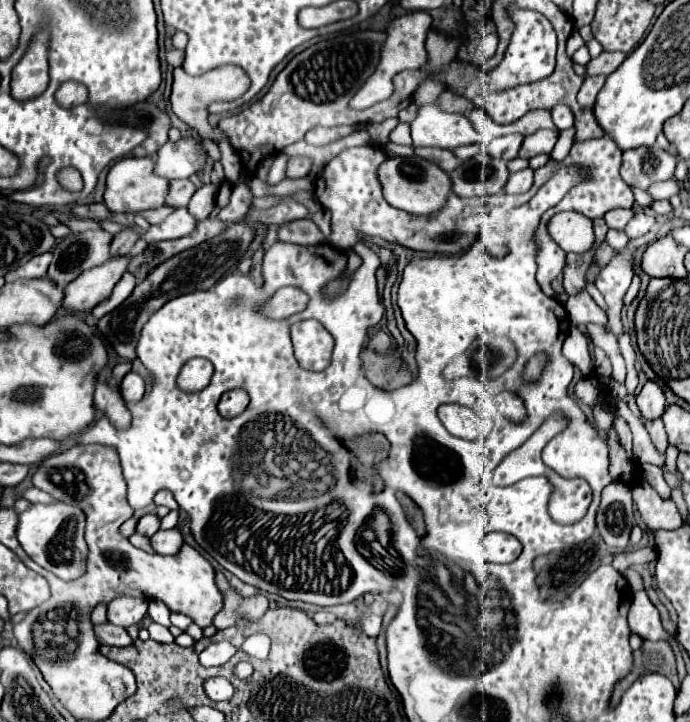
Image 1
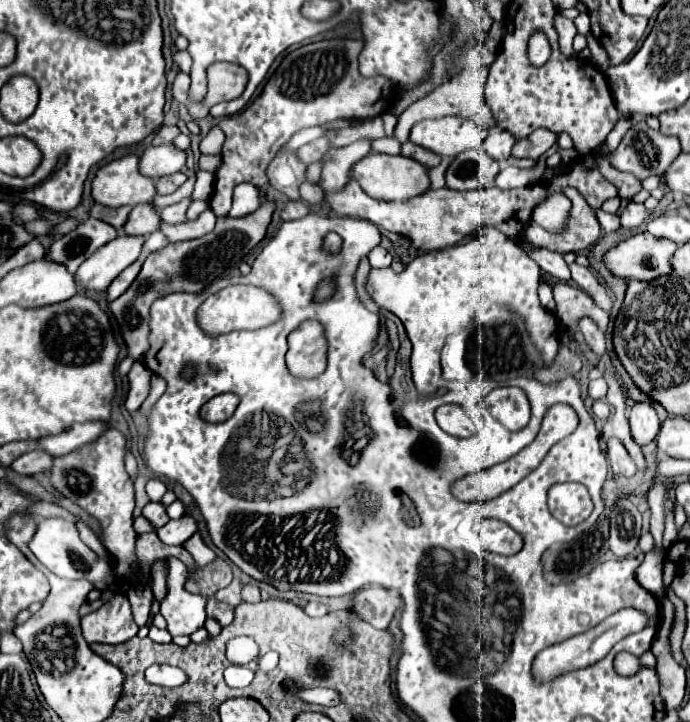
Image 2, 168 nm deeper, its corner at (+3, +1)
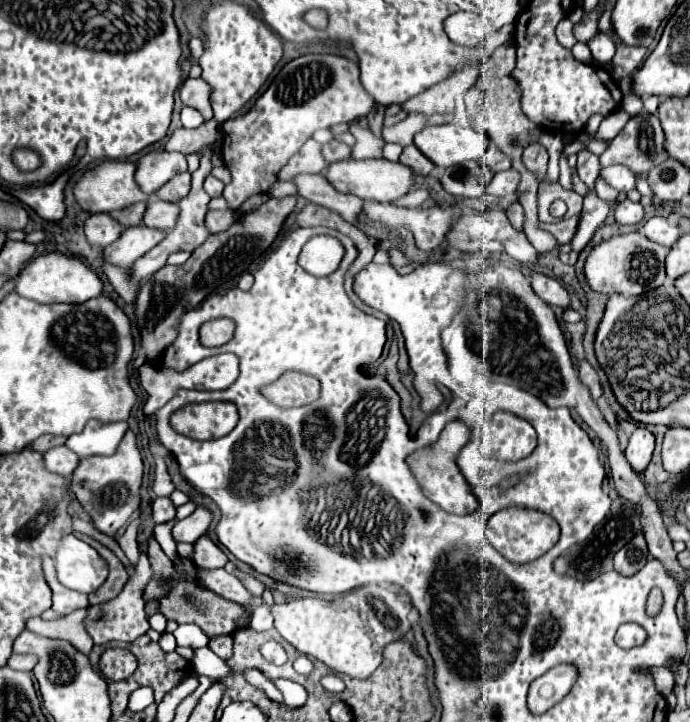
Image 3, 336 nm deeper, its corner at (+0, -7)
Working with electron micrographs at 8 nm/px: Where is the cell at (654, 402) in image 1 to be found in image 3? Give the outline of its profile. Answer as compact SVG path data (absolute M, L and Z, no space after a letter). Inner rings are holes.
M637 428L631 438L629 444L625 448L625 456L629 460L629 464L635 468L635 472L643 472L651 460L655 448L655 436L647 430L647 428Z

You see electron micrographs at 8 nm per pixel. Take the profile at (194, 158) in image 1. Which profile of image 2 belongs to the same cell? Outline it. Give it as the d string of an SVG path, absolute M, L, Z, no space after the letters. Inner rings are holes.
M174 144L148 146L140 158L140 172L156 180L180 172L184 164L186 164L186 152L178 150Z

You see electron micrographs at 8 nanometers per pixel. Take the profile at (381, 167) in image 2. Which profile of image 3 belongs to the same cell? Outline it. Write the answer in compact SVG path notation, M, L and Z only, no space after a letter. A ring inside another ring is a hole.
M383 158L335 162L327 168L325 178L339 192L353 194L353 196L359 196L361 200L373 200L373 202L395 202L415 188L415 174L413 174L411 168L407 168L401 162L389 162L389 160L383 160Z

